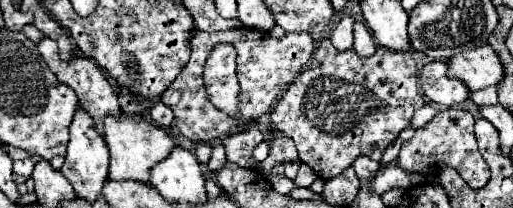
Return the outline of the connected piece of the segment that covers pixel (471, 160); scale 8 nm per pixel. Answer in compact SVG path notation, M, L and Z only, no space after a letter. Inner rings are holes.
M447 108L437 112L435 118L425 124L425 128L417 130L417 136L413 136L401 146L397 166L401 166L407 172L419 172L429 176L437 176L439 170L451 166L463 176L463 180L471 188L483 188L489 180L489 168L483 156L479 154L477 140L473 134L473 122L473 114L461 108Z

